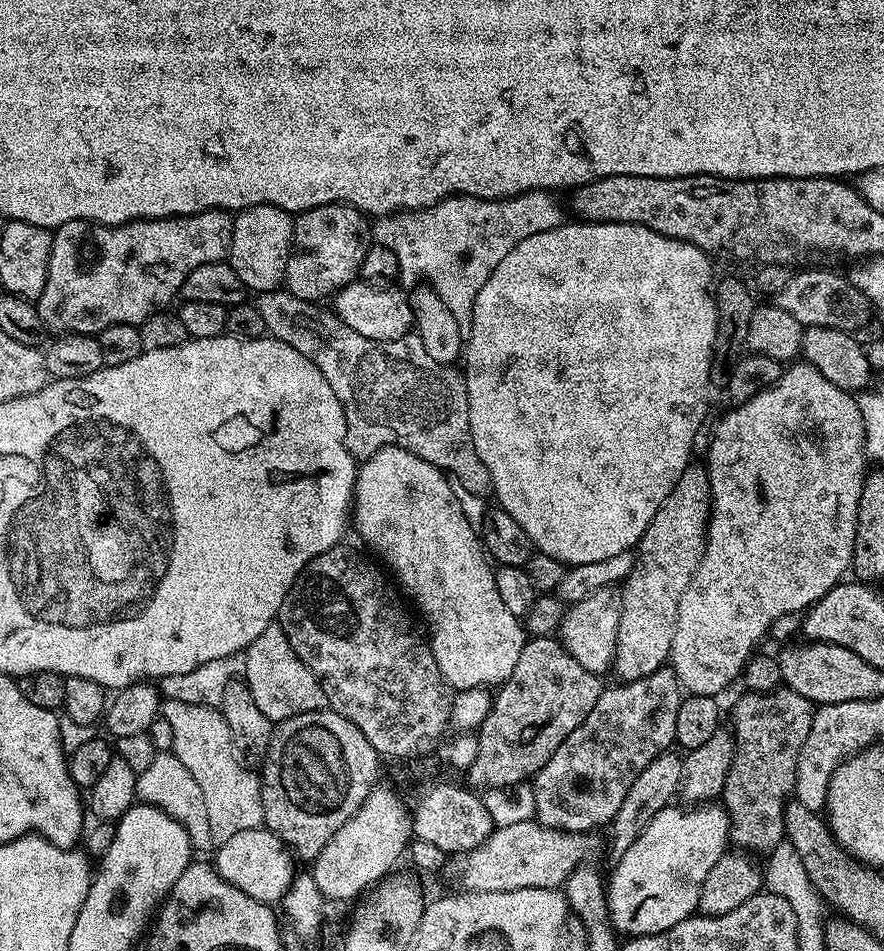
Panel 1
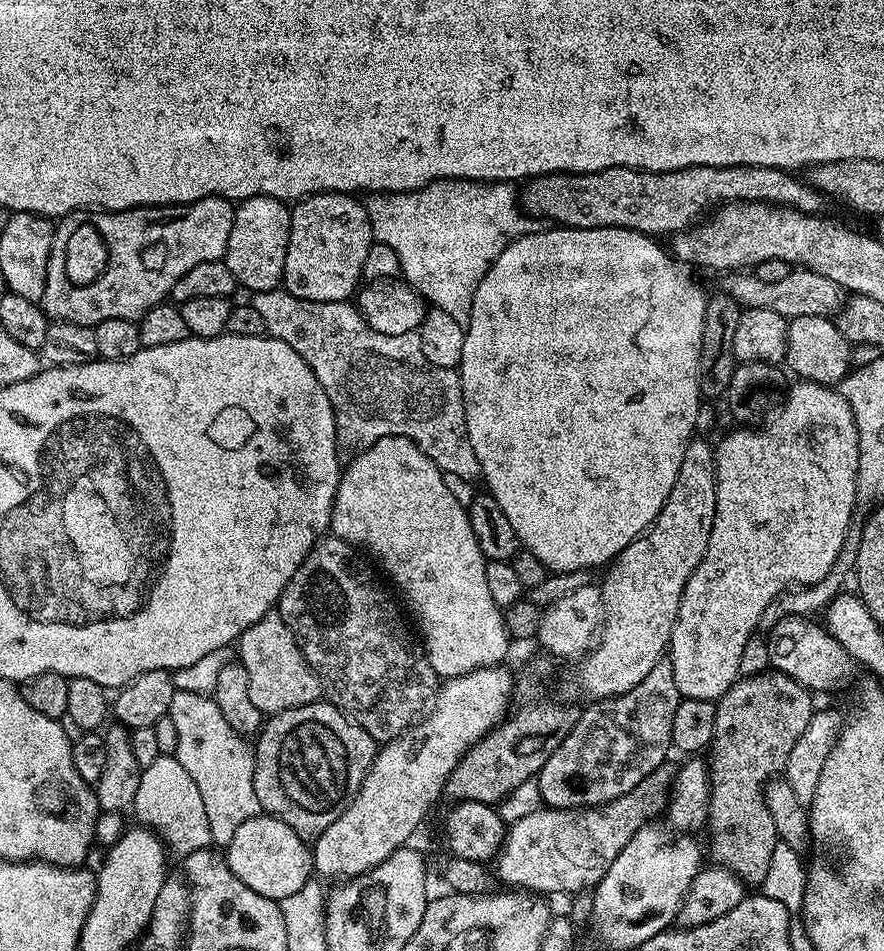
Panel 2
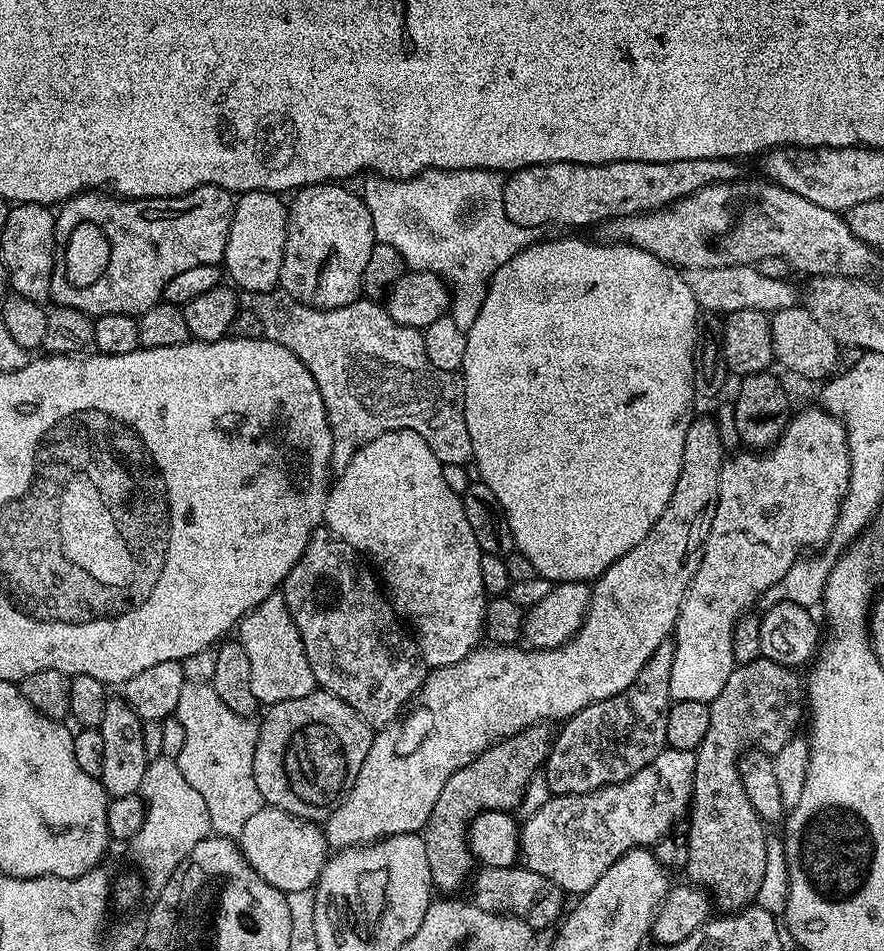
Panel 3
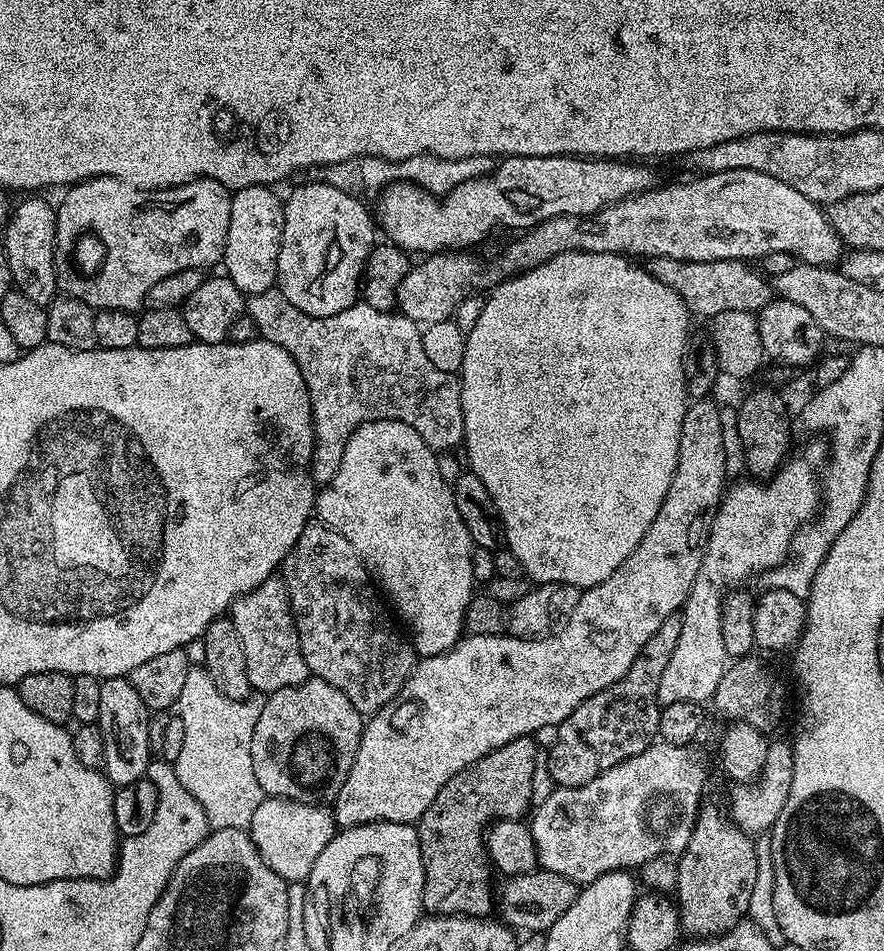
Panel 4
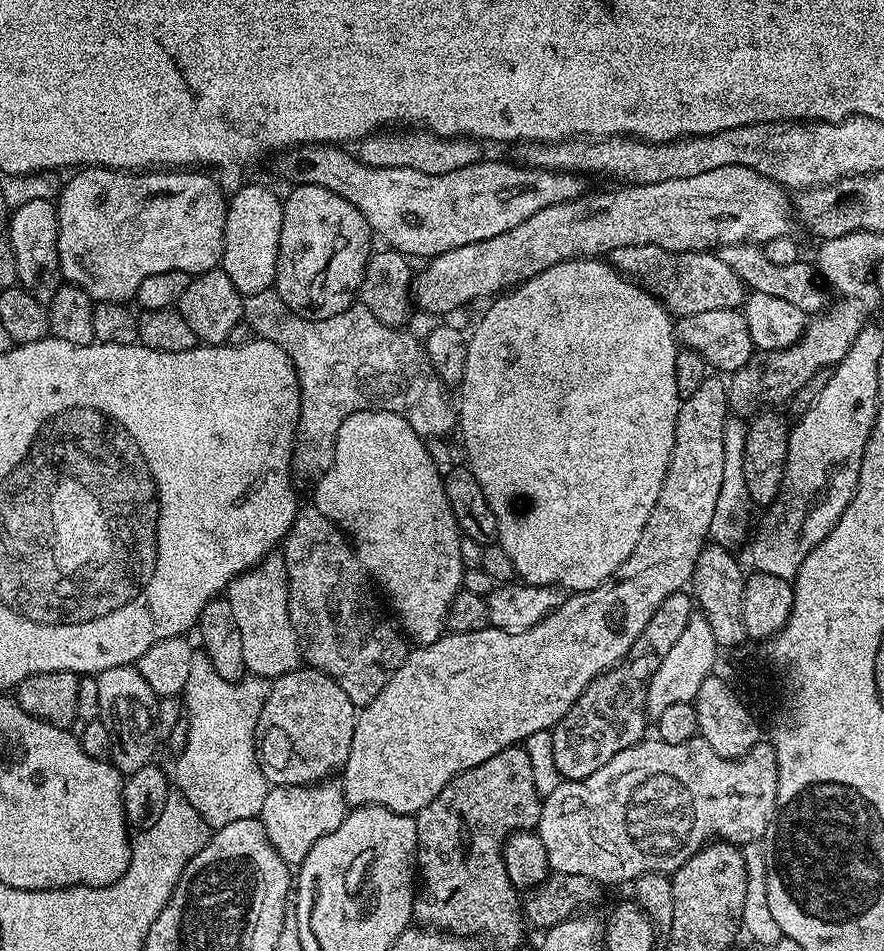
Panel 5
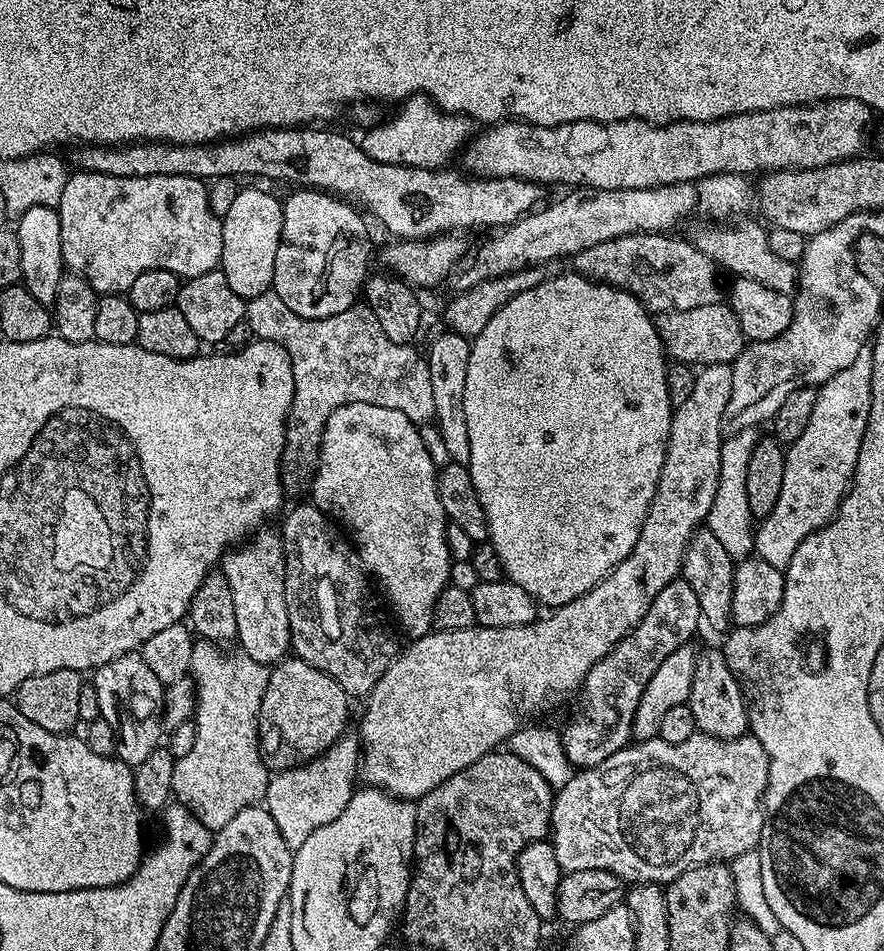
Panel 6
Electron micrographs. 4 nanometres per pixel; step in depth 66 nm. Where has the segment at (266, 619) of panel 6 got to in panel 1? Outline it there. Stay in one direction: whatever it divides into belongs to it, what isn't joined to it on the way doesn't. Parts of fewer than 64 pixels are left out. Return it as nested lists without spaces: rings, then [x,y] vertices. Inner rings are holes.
[[[279,623],[265,624],[262,634],[250,642],[250,646],[243,651],[245,658],[245,672],[243,683],[247,684],[250,694],[254,694],[254,702],[258,710],[266,714],[274,722],[294,718],[294,714],[318,712],[328,708],[328,699],[318,682],[318,678],[294,654],[286,634],[280,629]]]

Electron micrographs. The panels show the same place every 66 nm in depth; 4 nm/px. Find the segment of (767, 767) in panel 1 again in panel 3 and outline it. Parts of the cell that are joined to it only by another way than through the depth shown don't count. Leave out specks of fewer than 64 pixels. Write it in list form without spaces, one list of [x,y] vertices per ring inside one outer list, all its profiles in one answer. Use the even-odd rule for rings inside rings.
[[[760,657],[754,662],[733,667],[718,698],[709,703],[709,729],[695,751],[695,778],[687,821],[688,840],[685,839],[684,842],[687,850],[684,874],[693,885],[709,888],[715,905],[724,912],[740,911],[751,905],[766,872],[765,842],[768,834],[764,832],[764,822],[746,797],[740,776],[739,757],[750,745],[767,755],[775,756],[786,746],[786,742],[795,739],[795,730],[802,714],[804,715],[804,686],[796,675],[798,674],[793,669]]]

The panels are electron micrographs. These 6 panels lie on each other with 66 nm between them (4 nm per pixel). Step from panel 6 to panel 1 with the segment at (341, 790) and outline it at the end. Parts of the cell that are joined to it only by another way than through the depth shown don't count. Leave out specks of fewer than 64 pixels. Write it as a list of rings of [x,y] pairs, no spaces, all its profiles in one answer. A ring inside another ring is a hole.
[[[266,826],[242,830],[226,838],[226,842],[219,844],[215,850],[214,867],[218,875],[230,882],[230,886],[242,890],[242,894],[250,894],[250,898],[269,906],[275,905],[275,900],[276,903],[283,901],[293,876],[298,872],[298,868],[292,865],[294,857],[288,847]]]

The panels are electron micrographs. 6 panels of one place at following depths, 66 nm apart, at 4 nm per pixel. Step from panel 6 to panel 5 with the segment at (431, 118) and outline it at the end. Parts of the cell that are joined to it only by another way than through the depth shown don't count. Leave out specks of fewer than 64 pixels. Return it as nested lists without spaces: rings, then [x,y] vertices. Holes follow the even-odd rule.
[[[408,130],[405,136],[373,134],[359,141],[358,159],[374,168],[413,168],[431,176],[453,172],[481,159],[481,145],[471,138],[441,138],[427,130]]]

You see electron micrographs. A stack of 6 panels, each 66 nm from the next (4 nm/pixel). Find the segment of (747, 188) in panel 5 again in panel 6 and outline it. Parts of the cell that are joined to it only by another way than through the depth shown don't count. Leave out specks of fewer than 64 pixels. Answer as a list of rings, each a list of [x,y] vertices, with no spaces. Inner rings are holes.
[[[723,172],[707,176],[690,184],[667,184],[657,188],[643,188],[642,190],[598,190],[597,188],[573,187],[569,196],[556,200],[553,204],[545,203],[539,210],[533,210],[520,220],[515,220],[506,228],[501,228],[489,238],[485,244],[476,248],[476,253],[469,255],[453,271],[450,284],[456,292],[465,292],[493,280],[499,276],[509,276],[523,268],[532,268],[536,264],[550,264],[560,262],[560,259],[571,258],[578,255],[582,250],[590,250],[590,246],[598,246],[600,242],[610,242],[612,238],[622,238],[635,232],[659,232],[671,233],[692,211],[697,208],[708,216],[713,216],[713,221],[728,222],[731,216],[740,216],[743,212],[753,211],[754,208],[754,184],[748,176],[740,176],[736,172]]]

